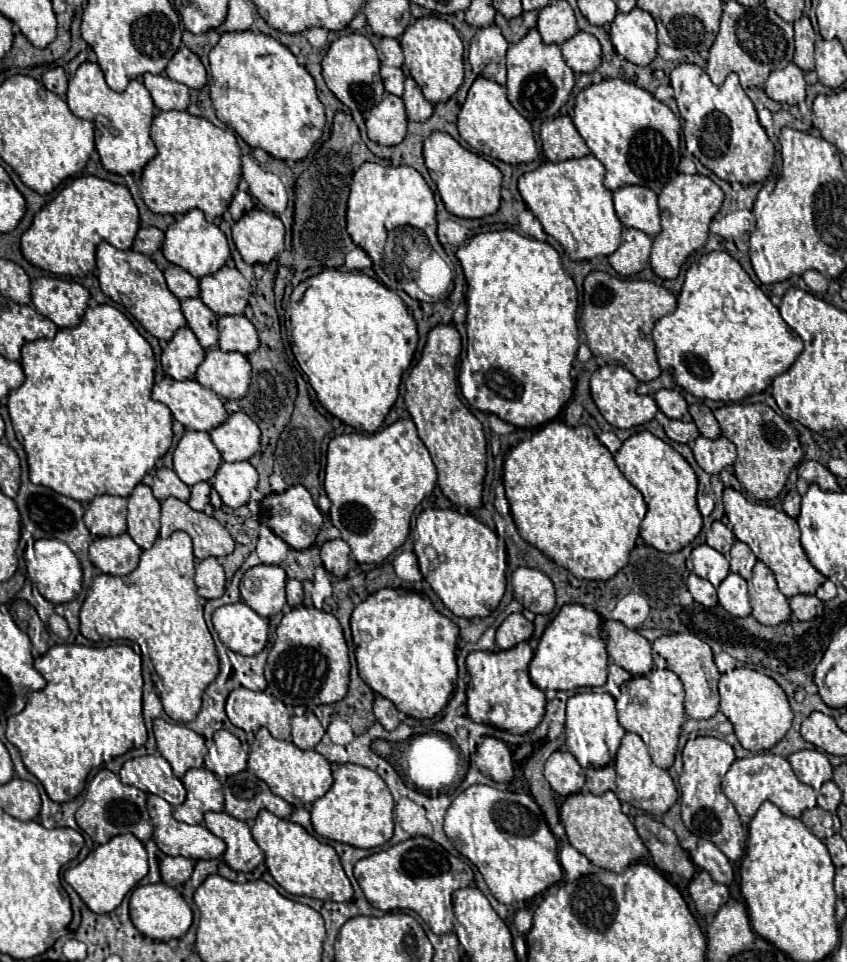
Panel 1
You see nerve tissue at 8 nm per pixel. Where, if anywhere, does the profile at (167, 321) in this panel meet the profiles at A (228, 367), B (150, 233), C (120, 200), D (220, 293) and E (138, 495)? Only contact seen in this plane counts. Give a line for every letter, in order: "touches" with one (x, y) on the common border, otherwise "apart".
A: apart
B: touches (140, 252)
C: touches (112, 246)
D: apart
E: apart

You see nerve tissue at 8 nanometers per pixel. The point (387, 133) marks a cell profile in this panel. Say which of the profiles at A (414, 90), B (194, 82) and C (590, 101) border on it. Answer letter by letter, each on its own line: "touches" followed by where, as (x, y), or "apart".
A: touches (404, 108)
B: apart
C: apart

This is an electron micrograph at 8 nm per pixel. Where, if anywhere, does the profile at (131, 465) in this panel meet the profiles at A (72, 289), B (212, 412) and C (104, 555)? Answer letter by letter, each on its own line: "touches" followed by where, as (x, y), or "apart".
A: touches (79, 322)
B: touches (161, 402)
C: apart

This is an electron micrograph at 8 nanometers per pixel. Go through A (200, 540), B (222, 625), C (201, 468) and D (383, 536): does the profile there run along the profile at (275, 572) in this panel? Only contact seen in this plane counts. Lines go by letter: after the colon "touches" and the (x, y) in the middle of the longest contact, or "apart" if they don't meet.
A: apart
B: touches (253, 610)
C: apart
D: apart

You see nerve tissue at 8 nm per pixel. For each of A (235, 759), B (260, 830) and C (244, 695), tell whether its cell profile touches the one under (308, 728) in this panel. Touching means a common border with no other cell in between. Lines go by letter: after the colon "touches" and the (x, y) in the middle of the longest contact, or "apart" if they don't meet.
A: apart
B: apart
C: touches (290, 727)

